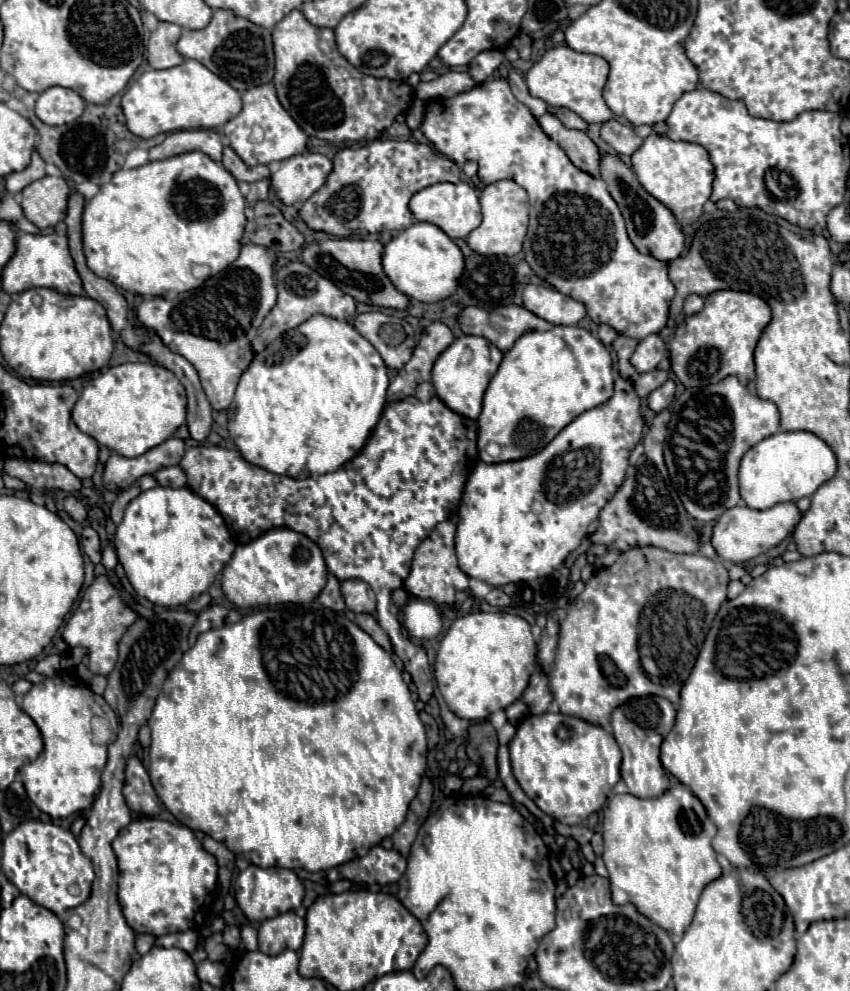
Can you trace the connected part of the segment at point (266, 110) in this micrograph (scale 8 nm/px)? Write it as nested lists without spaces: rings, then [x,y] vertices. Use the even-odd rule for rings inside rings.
[[[273,84],[253,86],[243,92],[243,110],[225,124],[225,136],[237,156],[249,166],[285,160],[289,156],[301,154],[307,146],[307,134],[285,112],[285,108],[281,108]]]

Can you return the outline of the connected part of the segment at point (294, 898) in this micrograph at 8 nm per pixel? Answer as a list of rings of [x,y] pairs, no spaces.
[[[251,864],[247,870],[240,872],[235,882],[236,903],[251,922],[263,922],[281,912],[299,908],[303,902],[303,894],[305,890],[301,880],[293,870],[287,868],[259,868]]]

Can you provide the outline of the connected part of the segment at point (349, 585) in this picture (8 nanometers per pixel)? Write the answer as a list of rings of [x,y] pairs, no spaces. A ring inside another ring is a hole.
[[[345,580],[341,582],[341,592],[351,612],[375,614],[375,592],[363,580]]]

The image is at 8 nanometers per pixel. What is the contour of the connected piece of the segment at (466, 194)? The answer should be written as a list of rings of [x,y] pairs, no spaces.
[[[459,182],[459,184],[433,184],[427,186],[423,190],[419,190],[411,202],[409,202],[409,210],[415,216],[415,220],[421,222],[431,222],[435,226],[439,226],[449,238],[465,238],[471,230],[475,230],[481,224],[481,206],[479,206],[479,198],[477,192],[467,184],[467,182]]]

